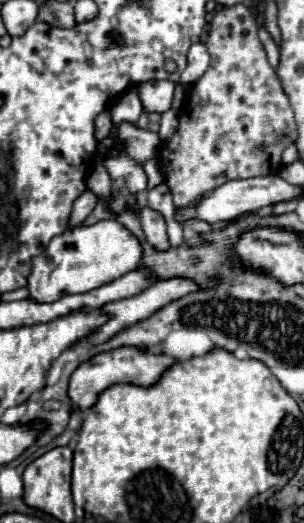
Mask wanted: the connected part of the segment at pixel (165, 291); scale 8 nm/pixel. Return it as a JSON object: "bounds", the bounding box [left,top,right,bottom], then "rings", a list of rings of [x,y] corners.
{"bounds":[79,278,197,344],"rings":[[[175,278],[175,280],[157,282],[157,284],[153,284],[151,288],[147,288],[145,292],[141,292],[137,296],[105,304],[103,310],[109,314],[109,322],[103,324],[89,338],[81,340],[79,344],[85,344],[87,340],[109,340],[119,330],[125,330],[139,320],[145,320],[147,316],[151,316],[155,310],[159,310],[167,302],[177,300],[177,298],[189,294],[189,292],[195,292],[195,290],[197,290],[197,286],[193,282]]]}

